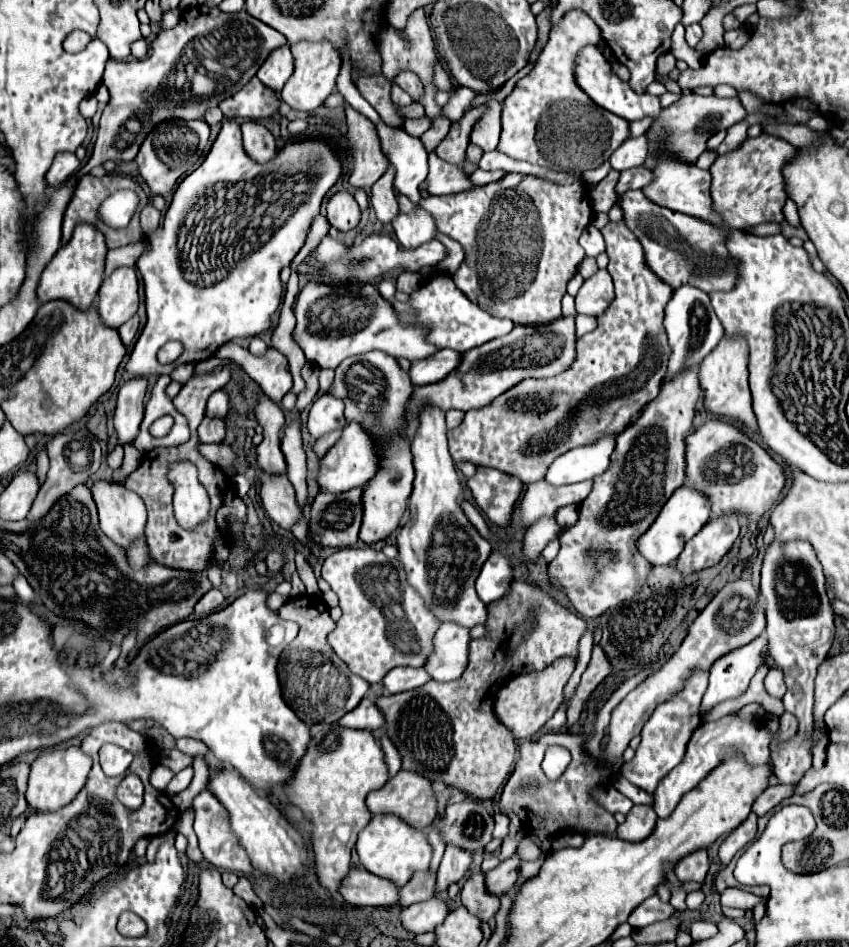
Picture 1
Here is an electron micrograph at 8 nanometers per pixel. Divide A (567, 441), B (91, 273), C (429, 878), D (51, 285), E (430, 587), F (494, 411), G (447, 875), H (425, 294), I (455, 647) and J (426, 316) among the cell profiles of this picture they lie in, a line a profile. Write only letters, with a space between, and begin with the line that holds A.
A F
B D
C
E
G
H J
I

